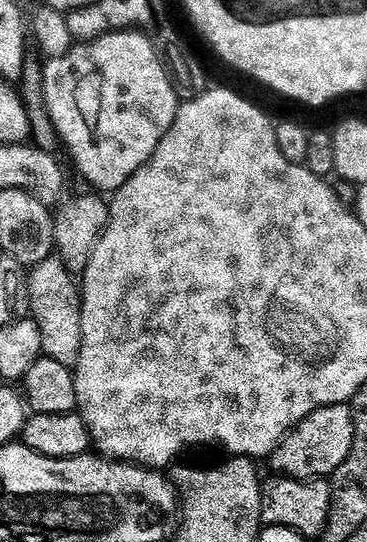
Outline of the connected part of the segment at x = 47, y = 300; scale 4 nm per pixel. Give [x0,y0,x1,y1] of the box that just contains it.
[29,257,81,365]

